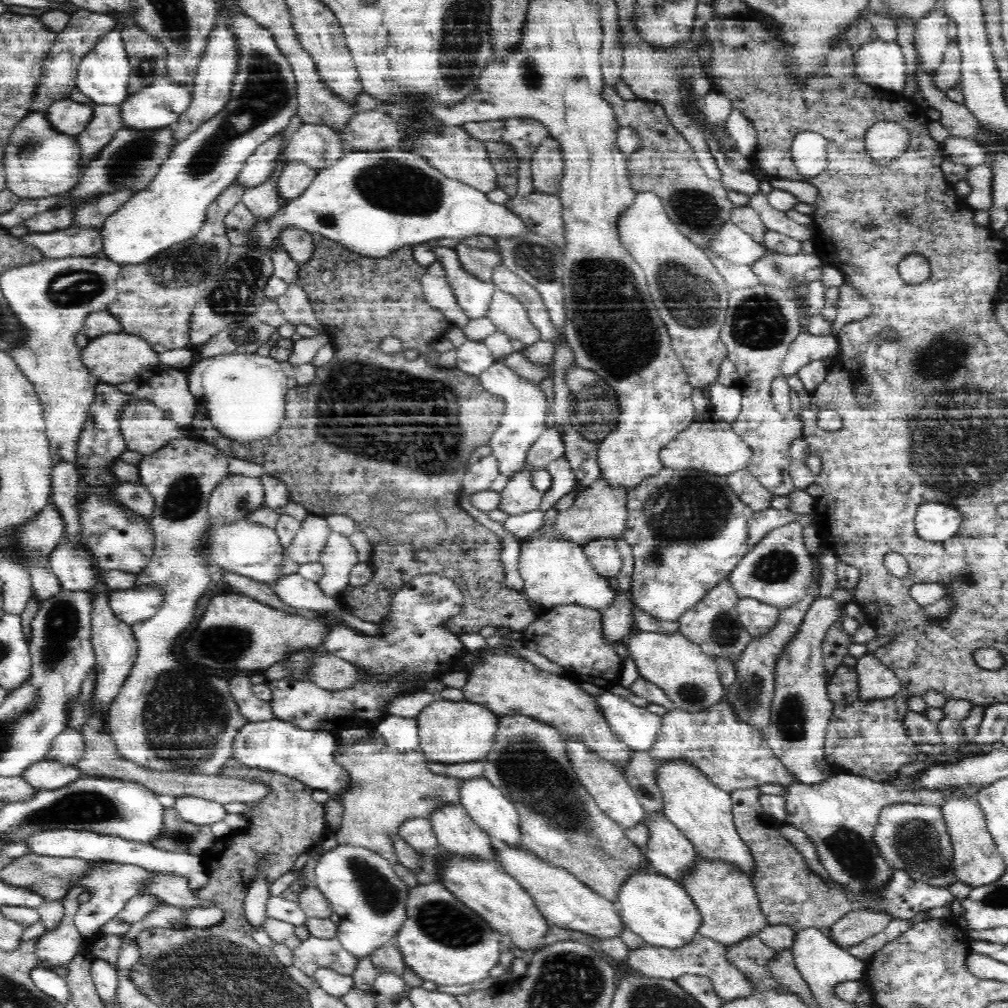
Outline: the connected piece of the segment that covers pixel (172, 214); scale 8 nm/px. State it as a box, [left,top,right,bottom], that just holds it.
[101,3,298,266]

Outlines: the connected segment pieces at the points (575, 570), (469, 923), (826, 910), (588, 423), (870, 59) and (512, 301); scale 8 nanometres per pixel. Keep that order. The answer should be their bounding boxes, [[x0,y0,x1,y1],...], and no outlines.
[[519,524,618,612],[393,880,503,987],[731,789,856,931],[565,365,620,443],[854,40,907,93],[487,289,541,347]]

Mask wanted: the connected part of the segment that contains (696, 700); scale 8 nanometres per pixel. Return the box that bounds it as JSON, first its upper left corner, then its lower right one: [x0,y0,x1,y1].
[625,629,727,712]

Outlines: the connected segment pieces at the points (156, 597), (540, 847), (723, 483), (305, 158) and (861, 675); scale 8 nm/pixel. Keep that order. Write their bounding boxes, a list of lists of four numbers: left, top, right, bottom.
[[109,585,163,626],[484,715,652,903],[620,466,755,621],[274,123,345,174],[854,653,902,701]]

